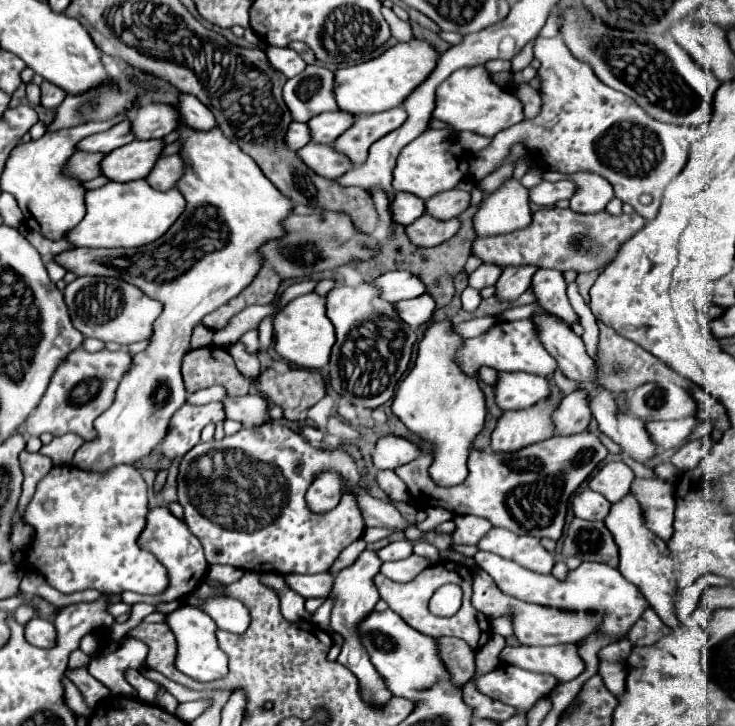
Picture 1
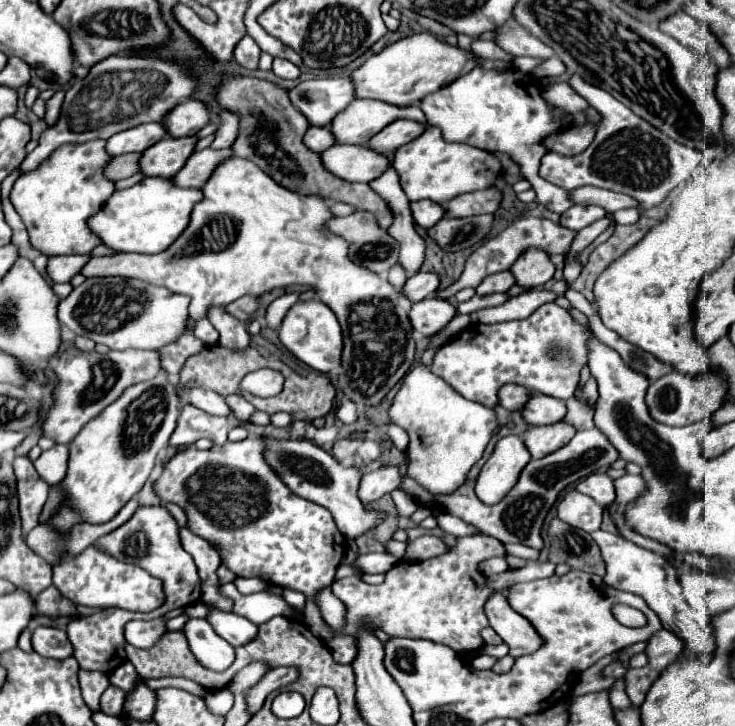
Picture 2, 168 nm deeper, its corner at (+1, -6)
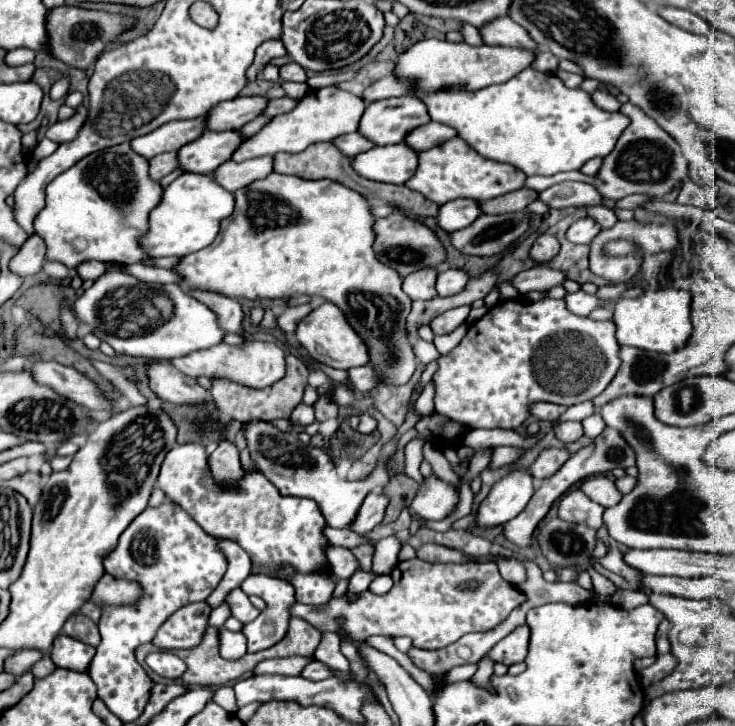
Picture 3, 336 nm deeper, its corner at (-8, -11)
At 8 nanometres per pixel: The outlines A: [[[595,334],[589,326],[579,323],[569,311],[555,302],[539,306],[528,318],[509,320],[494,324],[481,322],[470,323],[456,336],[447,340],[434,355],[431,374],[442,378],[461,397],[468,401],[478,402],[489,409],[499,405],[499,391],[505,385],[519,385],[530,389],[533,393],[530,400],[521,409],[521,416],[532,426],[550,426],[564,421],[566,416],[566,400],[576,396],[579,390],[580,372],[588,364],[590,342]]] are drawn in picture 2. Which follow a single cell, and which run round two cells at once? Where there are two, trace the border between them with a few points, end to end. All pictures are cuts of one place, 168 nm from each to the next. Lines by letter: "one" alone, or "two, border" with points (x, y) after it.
A: two, border (533, 393), (543, 393), (548, 396), (558, 397), (564, 401)

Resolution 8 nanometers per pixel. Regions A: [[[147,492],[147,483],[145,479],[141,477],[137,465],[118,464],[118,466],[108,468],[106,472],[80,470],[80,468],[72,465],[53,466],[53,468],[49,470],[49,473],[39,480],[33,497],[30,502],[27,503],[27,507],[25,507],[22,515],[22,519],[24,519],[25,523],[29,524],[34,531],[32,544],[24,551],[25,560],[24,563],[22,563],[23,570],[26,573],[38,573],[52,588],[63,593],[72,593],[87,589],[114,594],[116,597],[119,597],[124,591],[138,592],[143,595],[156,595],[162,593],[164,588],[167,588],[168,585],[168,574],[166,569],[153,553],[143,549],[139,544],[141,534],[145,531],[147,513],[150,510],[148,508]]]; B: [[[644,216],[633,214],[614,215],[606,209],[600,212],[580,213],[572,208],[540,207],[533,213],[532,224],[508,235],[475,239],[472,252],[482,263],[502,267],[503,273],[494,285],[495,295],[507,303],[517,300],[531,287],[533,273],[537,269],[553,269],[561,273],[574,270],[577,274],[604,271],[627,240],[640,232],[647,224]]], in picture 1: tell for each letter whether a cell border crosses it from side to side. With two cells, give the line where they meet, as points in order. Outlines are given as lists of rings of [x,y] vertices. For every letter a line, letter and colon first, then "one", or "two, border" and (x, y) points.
A: one
B: two, border (502, 267), (506, 265), (524, 266), (526, 264), (538, 268)

